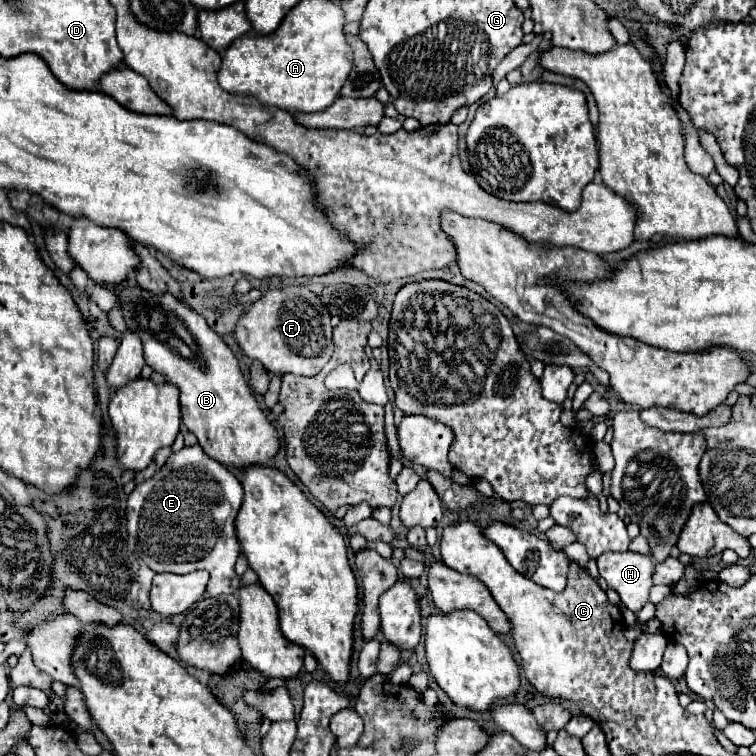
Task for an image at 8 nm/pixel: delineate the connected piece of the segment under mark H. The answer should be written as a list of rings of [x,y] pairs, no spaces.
[[[606,552],[596,558],[598,572],[634,614],[648,602],[654,560],[634,552]]]

